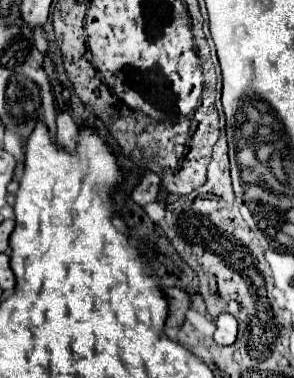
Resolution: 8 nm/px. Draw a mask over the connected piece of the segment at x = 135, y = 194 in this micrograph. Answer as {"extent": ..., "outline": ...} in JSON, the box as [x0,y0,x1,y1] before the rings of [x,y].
{"extent":[130,171,160,205],"outline":[[[148,171],[148,173],[140,179],[140,183],[132,189],[130,197],[132,197],[138,205],[146,205],[146,203],[150,203],[150,201],[156,199],[156,195],[158,195],[158,185],[160,185],[158,175],[152,173],[152,171]]]}

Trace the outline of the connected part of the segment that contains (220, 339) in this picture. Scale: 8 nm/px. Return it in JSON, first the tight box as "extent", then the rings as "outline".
{"extent":[214,313,238,345],"outline":[[[220,313],[216,319],[216,333],[214,339],[218,345],[232,345],[236,341],[238,321],[230,313]]]}

